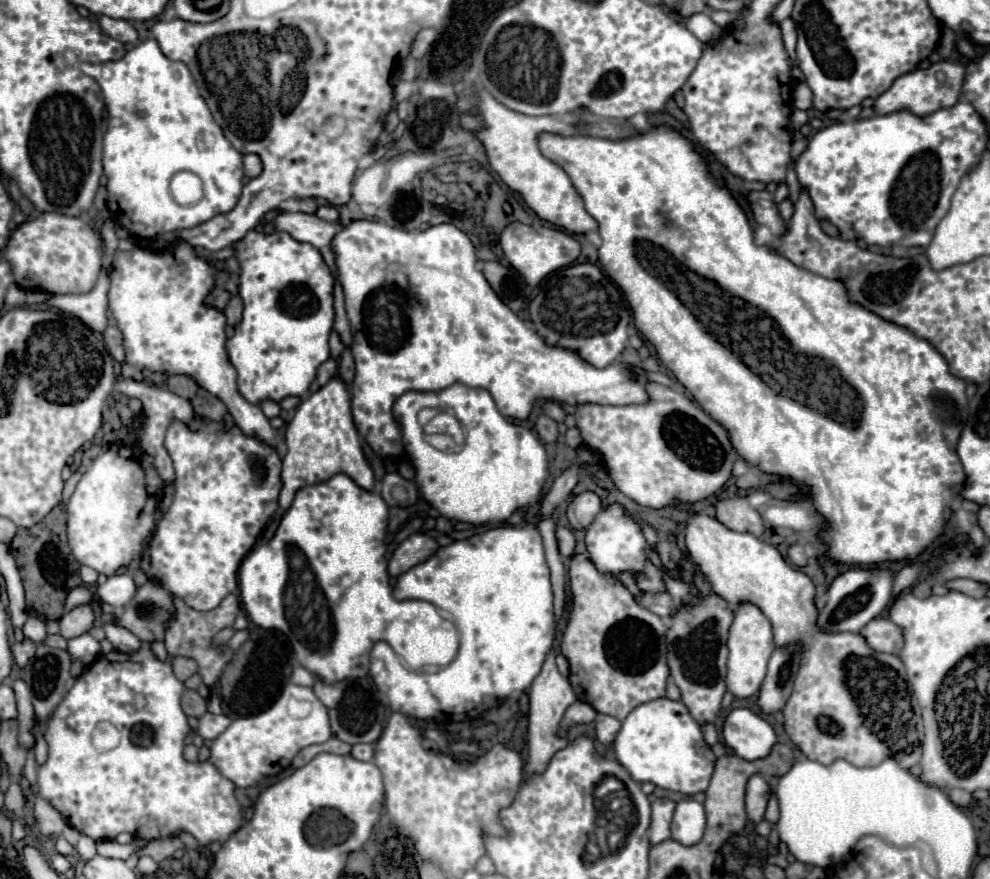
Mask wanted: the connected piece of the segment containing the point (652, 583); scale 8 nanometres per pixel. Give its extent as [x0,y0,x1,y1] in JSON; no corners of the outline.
[638,564,666,594]

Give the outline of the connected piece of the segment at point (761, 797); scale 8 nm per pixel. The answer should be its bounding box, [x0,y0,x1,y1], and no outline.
[746,774,770,822]

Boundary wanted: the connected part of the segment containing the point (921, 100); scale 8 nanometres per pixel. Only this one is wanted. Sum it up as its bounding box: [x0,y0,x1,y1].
[874,60,966,114]

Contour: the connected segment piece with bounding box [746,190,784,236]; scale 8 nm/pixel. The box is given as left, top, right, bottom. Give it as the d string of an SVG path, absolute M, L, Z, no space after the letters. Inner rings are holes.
M762 190L762 192L748 192L748 202L750 202L750 210L754 214L754 220L758 224L766 224L776 236L784 234L784 224L778 216L778 208L776 202L772 202L772 194ZM760 200L764 200L760 204Z

